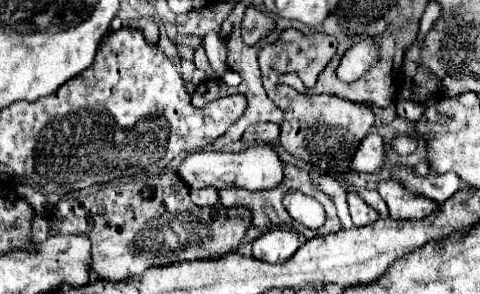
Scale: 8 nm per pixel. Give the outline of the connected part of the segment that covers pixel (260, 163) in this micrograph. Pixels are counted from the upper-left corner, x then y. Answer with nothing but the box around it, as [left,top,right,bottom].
[179,145,285,191]

